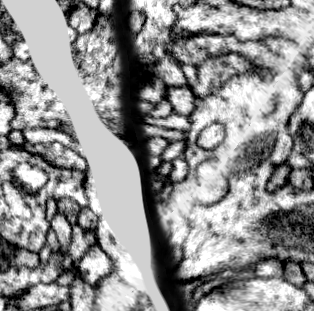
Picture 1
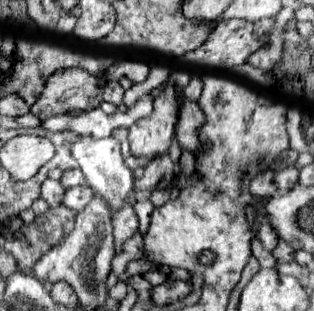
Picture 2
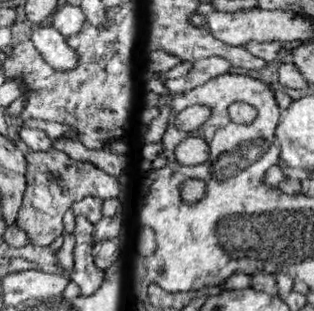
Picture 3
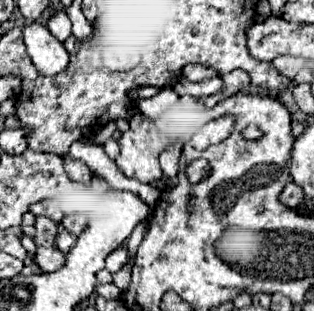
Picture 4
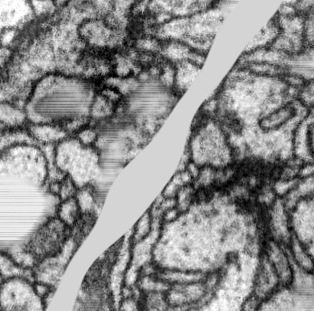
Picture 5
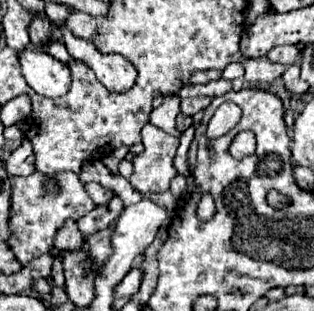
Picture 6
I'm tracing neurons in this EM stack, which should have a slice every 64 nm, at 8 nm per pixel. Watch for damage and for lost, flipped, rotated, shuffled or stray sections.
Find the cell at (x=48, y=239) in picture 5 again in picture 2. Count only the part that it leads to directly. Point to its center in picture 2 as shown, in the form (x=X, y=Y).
(x=47, y=232)

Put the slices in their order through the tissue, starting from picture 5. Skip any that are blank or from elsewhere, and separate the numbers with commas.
5, 2, 1, 3, 4, 6

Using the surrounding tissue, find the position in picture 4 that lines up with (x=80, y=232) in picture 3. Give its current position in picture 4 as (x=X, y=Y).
(x=36, y=224)

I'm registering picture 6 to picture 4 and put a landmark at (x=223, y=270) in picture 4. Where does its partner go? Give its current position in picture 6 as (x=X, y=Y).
(x=249, y=262)

